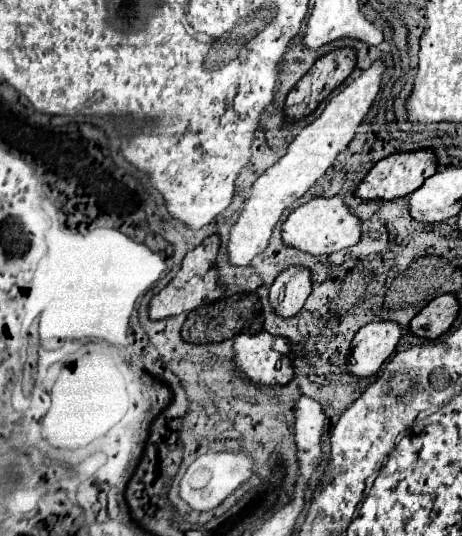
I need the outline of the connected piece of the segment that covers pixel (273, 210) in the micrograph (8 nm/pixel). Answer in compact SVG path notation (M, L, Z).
M378 61L370 69L366 69L358 79L354 79L346 89L342 89L336 97L332 97L324 113L316 121L312 121L308 127L304 127L302 133L288 145L288 153L280 161L276 161L272 167L268 167L252 183L244 209L238 221L230 229L226 253L228 253L228 261L234 267L248 267L250 261L266 249L270 233L278 223L282 211L288 205L292 205L296 199L300 199L326 173L326 169L332 165L336 155L342 149L346 149L346 145L354 137L356 127L366 117L368 109L372 107L380 91L382 73L384 73L384 61Z

